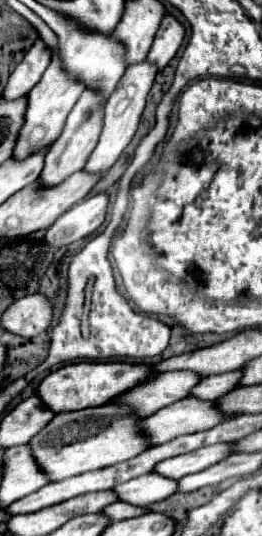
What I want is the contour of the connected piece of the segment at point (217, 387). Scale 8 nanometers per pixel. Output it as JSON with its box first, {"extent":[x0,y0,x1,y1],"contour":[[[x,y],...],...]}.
{"extent":[191,369,241,399],"contour":[[[241,369],[237,371],[229,371],[229,373],[221,373],[221,375],[209,375],[207,379],[203,379],[203,383],[199,387],[195,387],[191,391],[191,395],[201,395],[203,399],[219,399],[221,395],[237,389],[237,379],[241,379]]]}

